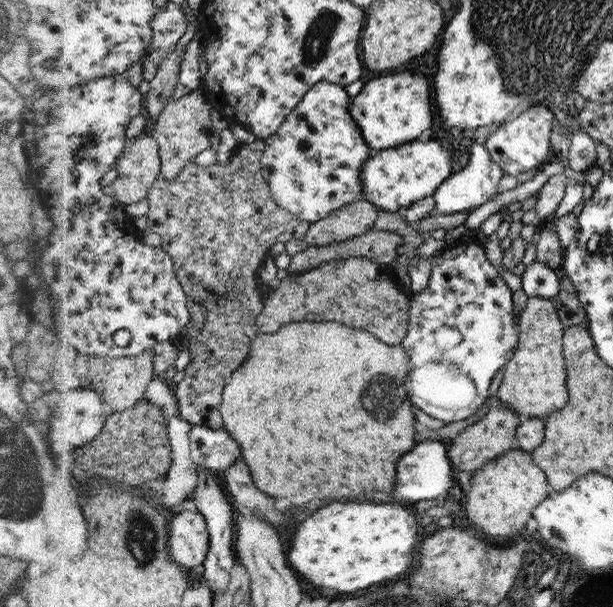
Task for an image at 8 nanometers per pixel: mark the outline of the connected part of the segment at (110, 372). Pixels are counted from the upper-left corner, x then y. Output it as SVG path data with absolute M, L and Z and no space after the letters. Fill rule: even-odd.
M147 349L143 354L132 357L108 358L90 367L87 384L103 392L103 398L107 398L107 404L117 410L117 414L131 411L133 406L137 406L145 398L149 384L153 382L156 372L156 351Z

